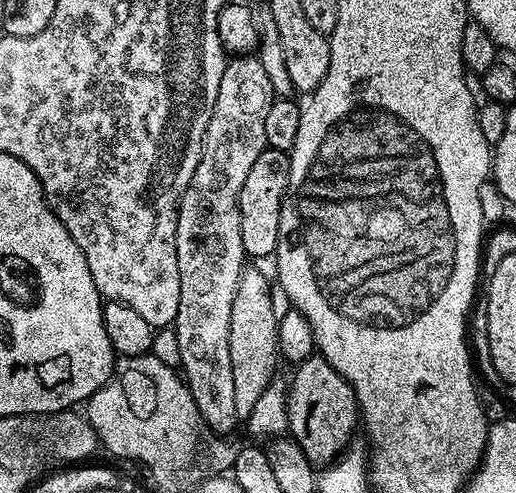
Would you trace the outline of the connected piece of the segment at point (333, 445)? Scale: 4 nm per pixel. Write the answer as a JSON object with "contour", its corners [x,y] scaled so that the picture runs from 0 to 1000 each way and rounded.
{"contour":[[[620,716],[574,738],[568,771],[556,777],[552,813],[558,880],[595,919],[595,935],[622,951],[645,939],[678,905],[684,872],[696,866],[696,828],[688,789]]]}

